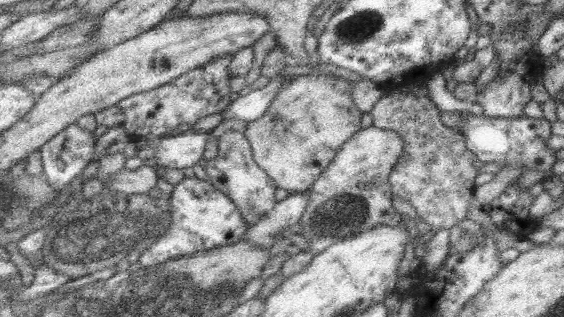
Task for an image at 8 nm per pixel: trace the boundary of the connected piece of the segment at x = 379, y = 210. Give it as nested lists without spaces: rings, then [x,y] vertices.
[[[370,126],[361,129],[355,137],[348,141],[339,151],[334,162],[325,171],[309,192],[309,204],[302,215],[301,235],[299,243],[302,251],[310,251],[314,255],[321,254],[328,246],[343,241],[344,238],[356,236],[374,226],[401,226],[404,225],[400,213],[392,207],[392,196],[389,182],[391,171],[402,157],[404,142],[394,131],[381,130]]]

